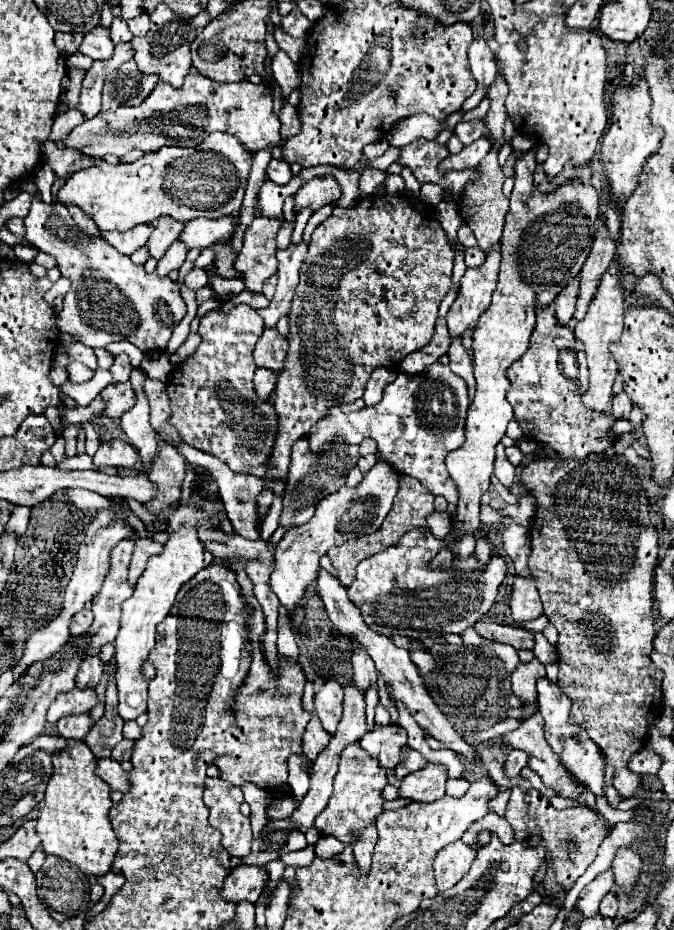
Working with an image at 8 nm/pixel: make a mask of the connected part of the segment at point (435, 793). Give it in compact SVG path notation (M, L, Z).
M428 764L422 770L416 770L402 778L400 782L400 798L416 800L416 802L434 802L446 794L446 766Z

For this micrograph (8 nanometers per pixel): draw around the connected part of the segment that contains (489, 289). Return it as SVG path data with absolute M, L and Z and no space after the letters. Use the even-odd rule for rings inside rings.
M500 246L488 252L488 258L478 268L466 268L460 282L460 292L446 314L452 340L462 340L466 330L474 330L484 310L488 310L492 292L496 290L500 268Z

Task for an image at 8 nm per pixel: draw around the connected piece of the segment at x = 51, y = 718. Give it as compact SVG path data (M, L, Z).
M74 688L70 692L58 694L58 698L48 708L48 722L58 722L64 716L72 714L88 714L94 706L98 706L98 694L94 688Z

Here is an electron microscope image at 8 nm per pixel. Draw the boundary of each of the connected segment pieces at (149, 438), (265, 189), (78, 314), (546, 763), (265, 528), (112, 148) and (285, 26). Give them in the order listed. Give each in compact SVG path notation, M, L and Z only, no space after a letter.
M142 368L132 370L130 382L132 382L134 392L136 392L136 404L120 416L120 426L126 432L130 444L142 456L144 468L148 468L148 462L158 452L158 438L156 438L156 432L154 432L152 424L150 424L150 406L148 406L146 394L144 394L146 378L148 376L146 376L146 372Z
M292 178L288 184L280 186L270 180L266 180L258 192L258 206L260 206L260 216L264 218L276 218L280 224L284 224L284 214L282 214L282 204L288 196L296 194L296 190L302 186L298 178Z
M40 194L32 196L32 208L24 218L24 226L26 240L38 250L52 254L62 276L72 282L72 288L64 298L64 308L58 314L58 328L62 332L78 336L80 342L90 348L120 340L132 342L142 352L166 348L166 344L162 346L162 338L170 338L172 328L176 328L186 314L186 304L176 282L168 276L160 278L158 274L148 274L144 266L132 264L126 254L120 254L102 238L80 232L68 208L58 202L46 204Z
M536 710L528 720L524 720L518 730L504 734L502 742L506 748L524 750L528 754L528 766L538 772L538 776L544 780L546 786L560 790L560 796L564 798L574 798L580 804L594 808L594 796L580 794L580 786L576 786L576 782L568 778L568 772L564 770L564 766L560 766L556 754L550 750L548 742L544 740L540 710Z
M272 502L272 510L268 512L268 518L264 518L262 526L260 526L260 538L264 542L268 542L268 538L274 534L274 530L278 528L278 518L280 518L280 510L282 510L282 502Z
M192 70L184 80L184 86L178 90L166 82L158 82L142 104L120 106L84 120L68 134L64 144L92 158L104 158L106 154L122 158L132 150L156 152L162 146L194 148L216 130L238 136L240 142L252 152L258 152L268 144L282 144L280 120L272 110L272 88L266 82L252 84L248 80L220 84Z
M294 8L294 12L290 12L288 16L282 18L280 28L294 38L306 38L306 34L310 30L310 22L298 8Z

